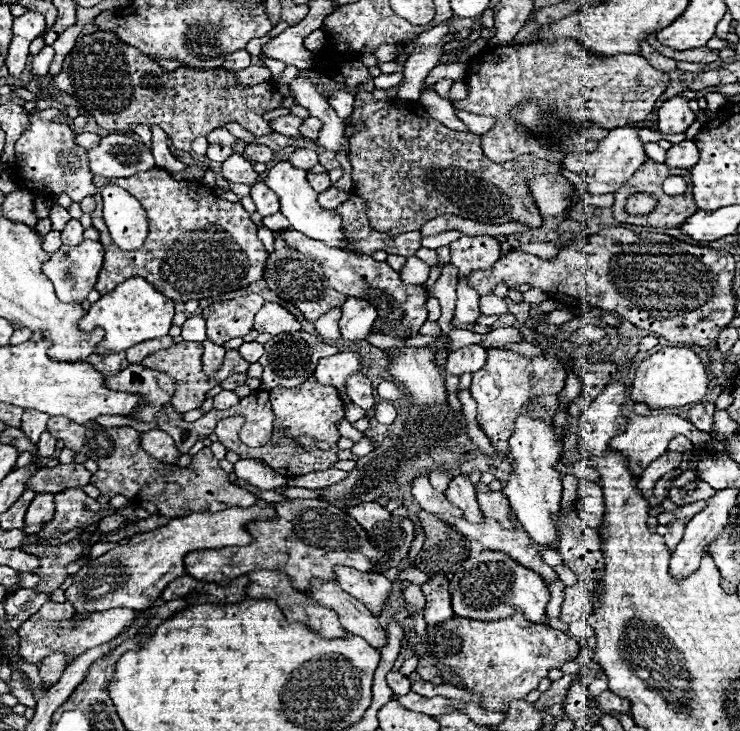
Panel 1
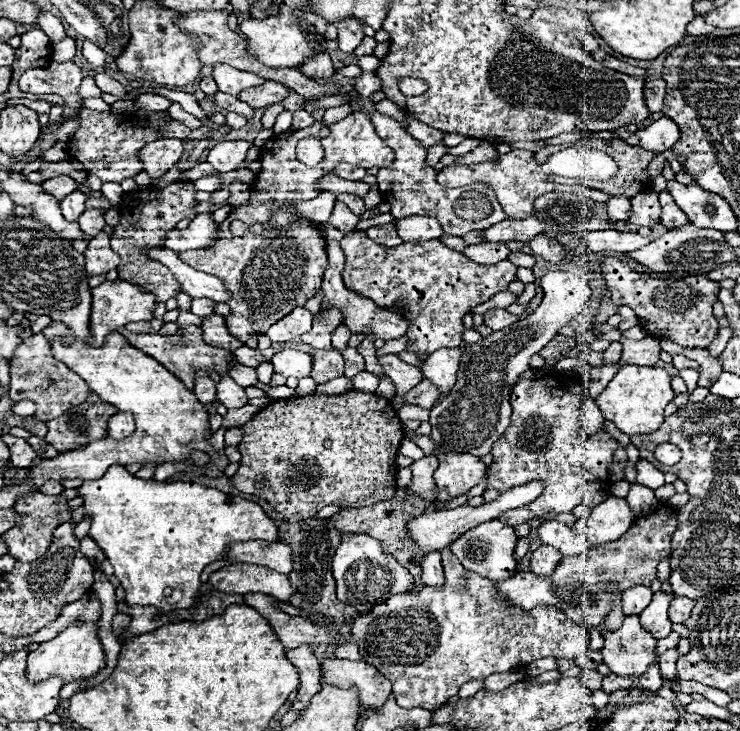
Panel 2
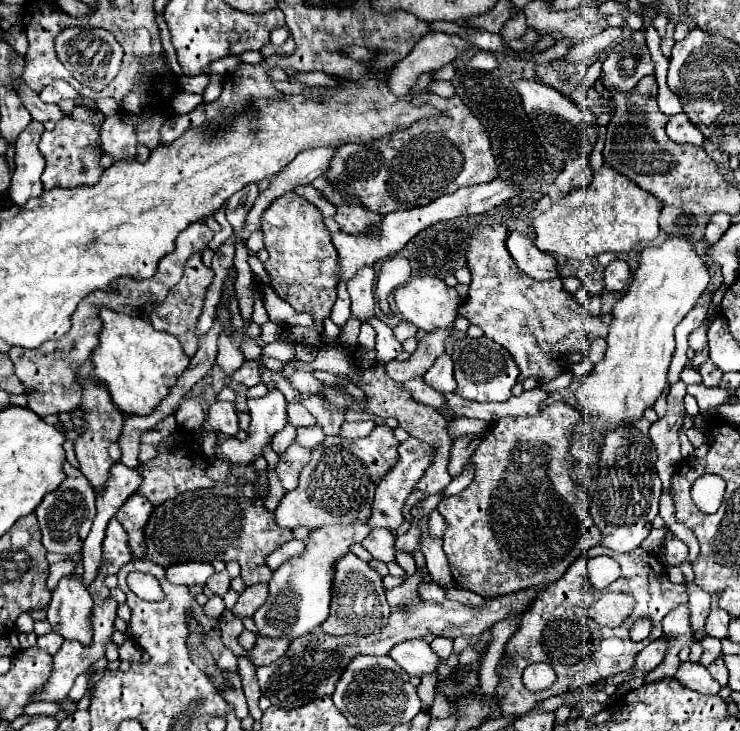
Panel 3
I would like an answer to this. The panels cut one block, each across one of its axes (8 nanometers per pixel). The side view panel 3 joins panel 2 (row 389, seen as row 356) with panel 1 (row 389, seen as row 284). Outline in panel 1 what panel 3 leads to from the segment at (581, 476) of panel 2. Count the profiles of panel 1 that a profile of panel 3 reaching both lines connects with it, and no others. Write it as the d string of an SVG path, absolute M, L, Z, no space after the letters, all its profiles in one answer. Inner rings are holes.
M488 348L486 366L472 374L470 394L478 404L478 416L476 416L478 426L490 438L492 446L498 452L510 456L508 440L514 432L516 418L522 412L526 412L526 416L530 416L530 418L538 418L538 420L552 424L552 420L560 408L558 394L564 388L564 380L566 380L564 368L560 366L558 358L547 351L544 351L542 356L530 359L520 356L520 354L514 354L514 352L508 352L508 350Z

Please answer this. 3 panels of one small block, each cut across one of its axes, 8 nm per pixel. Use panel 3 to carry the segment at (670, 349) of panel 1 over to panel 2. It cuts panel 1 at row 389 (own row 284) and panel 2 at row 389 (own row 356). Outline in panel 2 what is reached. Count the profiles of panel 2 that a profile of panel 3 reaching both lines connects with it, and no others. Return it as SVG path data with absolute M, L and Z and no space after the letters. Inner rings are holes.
M624 366L618 370L614 380L604 388L604 392L596 398L596 404L600 412L604 414L604 420L614 422L618 430L622 430L628 436L634 434L650 434L658 430L658 426L664 422L664 408L668 402L674 400L674 392L670 388L670 374L664 368L656 366Z

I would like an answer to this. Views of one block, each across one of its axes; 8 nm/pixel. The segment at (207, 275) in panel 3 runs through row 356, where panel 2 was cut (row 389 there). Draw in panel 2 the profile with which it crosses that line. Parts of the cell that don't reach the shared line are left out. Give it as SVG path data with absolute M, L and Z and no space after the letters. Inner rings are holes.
M188 326L188 328L180 328L176 334L172 336L160 336L156 334L137 334L126 329L120 329L120 334L138 350L142 350L144 354L152 356L154 360L158 360L162 366L168 368L168 372L172 372L174 376L178 376L188 390L192 390L192 382L194 382L194 374L202 368L210 368L214 372L218 372L220 376L226 376L226 368L228 362L234 360L234 356L228 350L218 350L214 346L206 346L206 342L202 340L202 330L198 326Z

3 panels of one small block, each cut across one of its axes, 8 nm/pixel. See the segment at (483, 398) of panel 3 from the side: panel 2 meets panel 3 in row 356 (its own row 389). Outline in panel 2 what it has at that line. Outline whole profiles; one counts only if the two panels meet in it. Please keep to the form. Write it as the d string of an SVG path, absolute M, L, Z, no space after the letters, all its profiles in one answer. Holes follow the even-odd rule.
M554 270L548 272L542 278L542 288L544 288L544 298L542 304L524 320L518 320L498 332L492 332L490 336L474 342L474 344L464 344L462 350L462 360L460 360L460 368L456 374L456 384L450 390L450 394L438 402L432 408L430 414L430 424L432 424L432 432L430 438L434 440L436 452L456 452L456 454L474 454L474 456L484 456L490 454L492 444L506 432L506 428L512 422L512 406L510 406L510 392L512 386L518 382L520 374L526 372L530 368L530 358L540 352L560 330L560 326L564 326L566 322L570 322L574 316L578 316L588 298L590 298L590 286L586 280L580 280L576 274L572 272L562 272L562 270Z

